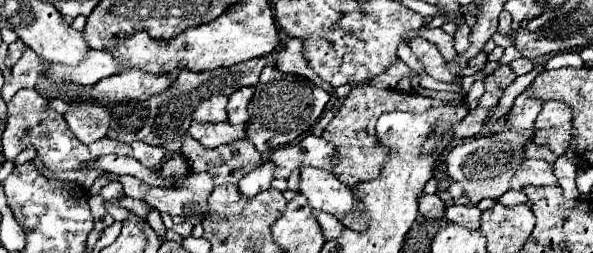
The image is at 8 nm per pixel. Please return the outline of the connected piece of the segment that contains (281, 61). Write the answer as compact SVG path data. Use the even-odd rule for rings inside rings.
M287 39L285 41L285 47L281 51L277 51L275 55L275 61L277 61L277 67L283 71L283 73L293 73L293 75L301 75L301 77L307 77L309 81L313 81L315 85L319 85L321 89L325 89L327 93L333 93L333 87L323 83L321 77L307 65L307 59L303 57L303 43L297 41L297 39Z

